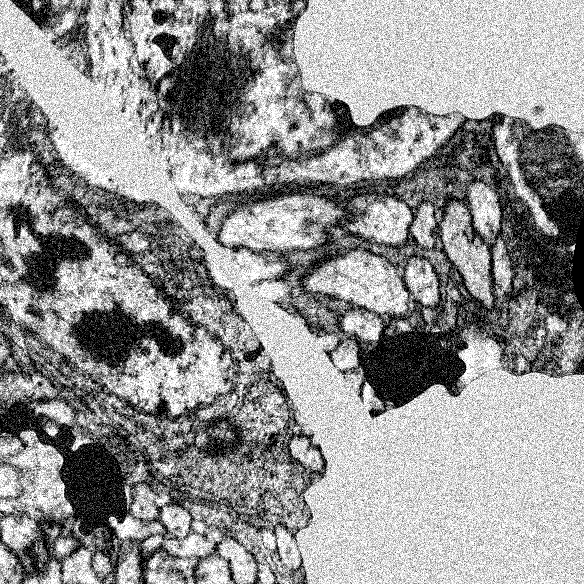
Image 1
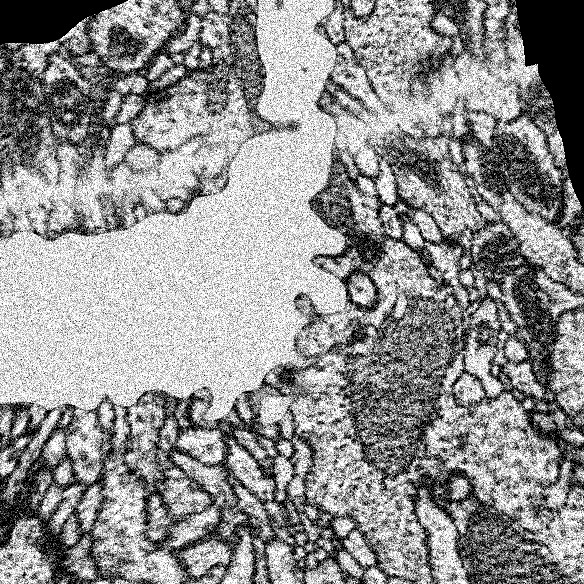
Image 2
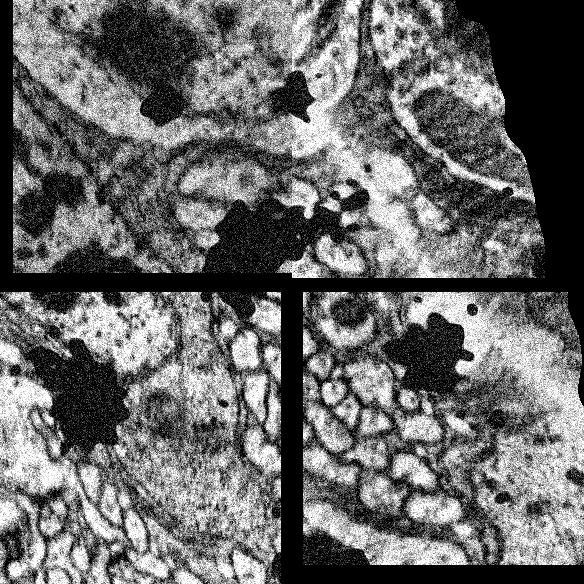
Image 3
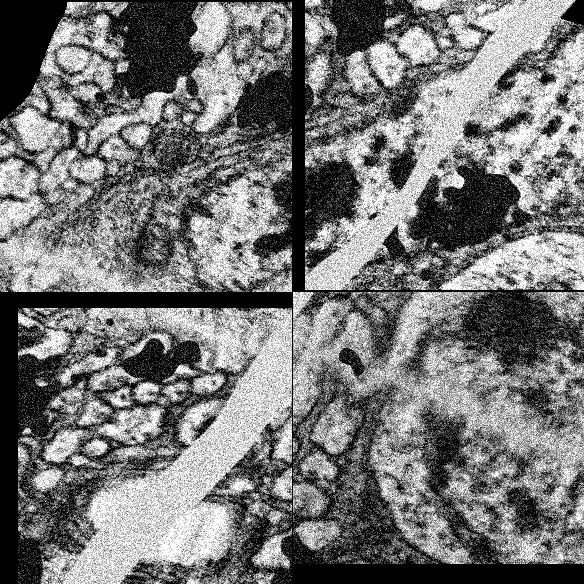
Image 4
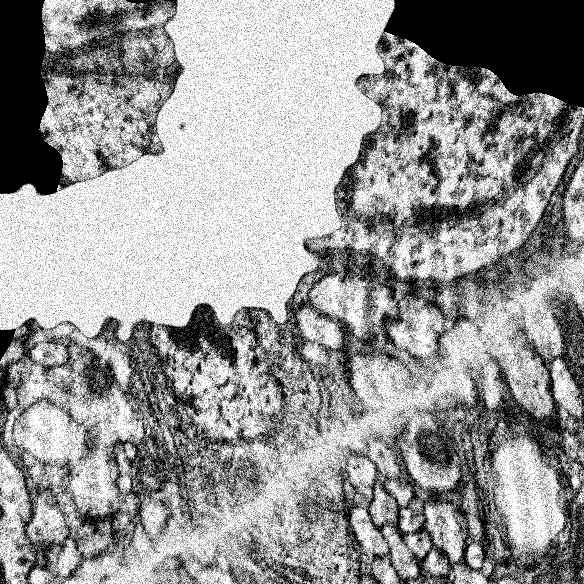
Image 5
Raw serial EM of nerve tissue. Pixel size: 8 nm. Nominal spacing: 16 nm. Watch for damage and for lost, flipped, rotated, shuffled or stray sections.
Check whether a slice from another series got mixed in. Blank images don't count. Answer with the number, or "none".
2

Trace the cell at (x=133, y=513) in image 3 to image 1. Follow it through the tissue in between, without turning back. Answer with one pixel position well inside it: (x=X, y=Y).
(x=177, y=520)

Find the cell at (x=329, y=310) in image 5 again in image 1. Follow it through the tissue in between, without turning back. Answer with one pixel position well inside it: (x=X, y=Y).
(x=288, y=223)

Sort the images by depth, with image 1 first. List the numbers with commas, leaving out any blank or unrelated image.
1, 4, 3, 5

